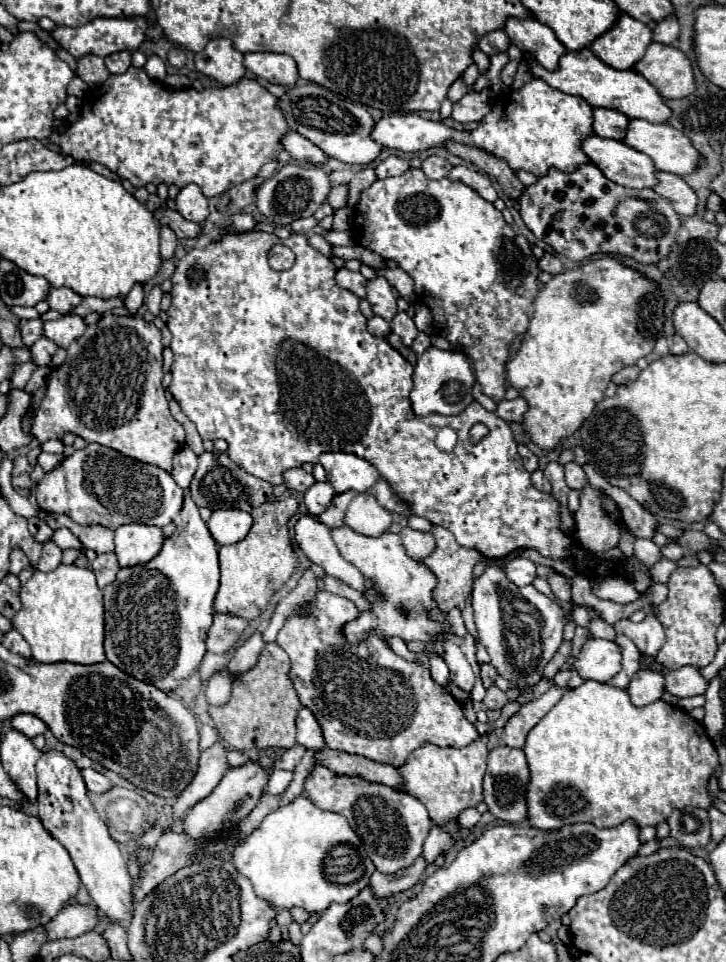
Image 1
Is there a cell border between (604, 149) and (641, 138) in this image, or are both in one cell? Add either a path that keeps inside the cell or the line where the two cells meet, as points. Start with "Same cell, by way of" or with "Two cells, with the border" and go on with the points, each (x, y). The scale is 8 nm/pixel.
Two cells, with the border (623, 141), (631, 146), (631, 148), (647, 154), (656, 164), (659, 172)

